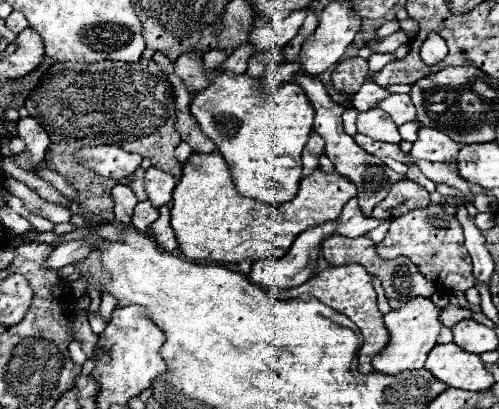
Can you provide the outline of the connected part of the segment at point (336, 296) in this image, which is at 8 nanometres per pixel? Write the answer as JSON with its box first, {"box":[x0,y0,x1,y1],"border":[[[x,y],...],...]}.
{"box":[285,264,387,374],"border":[[[351,264],[351,266],[329,266],[321,272],[317,272],[311,280],[307,280],[305,284],[293,288],[291,292],[285,292],[289,296],[297,296],[297,294],[311,294],[317,300],[321,300],[323,304],[331,306],[333,310],[345,314],[347,318],[351,318],[359,330],[363,332],[363,346],[359,350],[359,370],[363,374],[371,374],[371,360],[375,358],[375,352],[379,352],[379,348],[387,348],[387,326],[383,324],[383,314],[377,308],[377,294],[371,286],[371,276],[367,274],[367,270],[361,264]]]}

